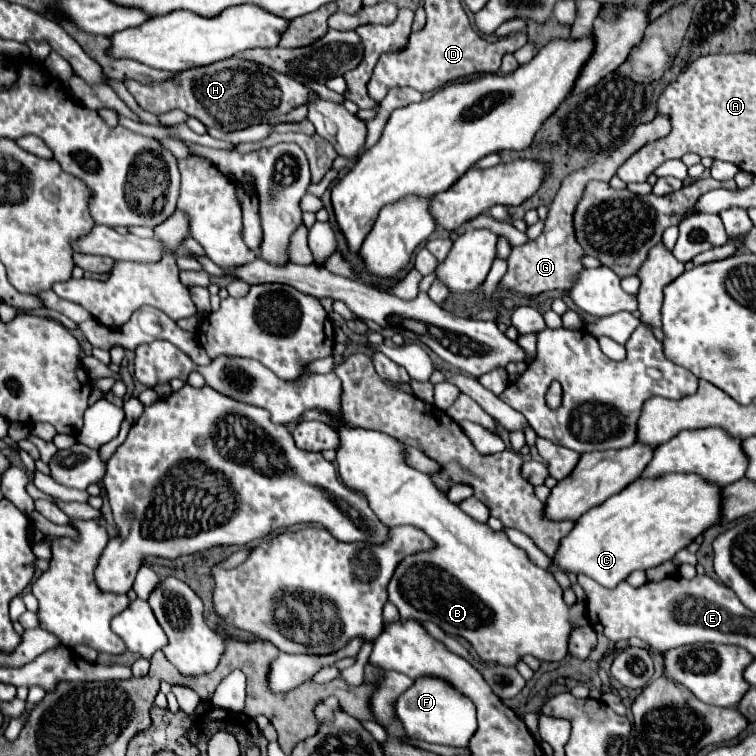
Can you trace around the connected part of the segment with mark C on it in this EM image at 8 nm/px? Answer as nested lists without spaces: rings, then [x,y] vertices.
[[[669,474],[657,480],[635,480],[625,490],[611,496],[603,504],[591,508],[577,520],[573,530],[559,542],[547,572],[555,574],[557,570],[561,570],[565,574],[575,576],[585,574],[605,588],[615,588],[619,582],[627,580],[631,572],[649,570],[665,560],[671,560],[679,550],[691,544],[709,526],[717,524],[721,518],[719,490],[721,488],[715,488],[715,484],[701,482],[699,476],[693,474]]]

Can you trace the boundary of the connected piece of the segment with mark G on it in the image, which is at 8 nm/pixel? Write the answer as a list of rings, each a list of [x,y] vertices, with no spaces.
[[[665,114],[655,116],[651,122],[639,124],[635,128],[633,136],[623,146],[619,146],[613,154],[609,154],[605,160],[593,162],[587,168],[569,174],[563,180],[559,192],[557,192],[557,196],[551,204],[551,210],[549,210],[549,216],[547,216],[547,222],[545,222],[545,228],[543,228],[541,236],[537,240],[533,240],[531,244],[527,242],[523,246],[513,248],[513,252],[509,256],[509,270],[503,276],[503,280],[499,282],[499,292],[505,294],[507,290],[515,290],[519,296],[531,296],[531,294],[541,294],[541,292],[549,292],[549,290],[569,290],[575,284],[577,276],[585,270],[585,266],[581,264],[581,258],[585,256],[585,252],[583,252],[581,244],[575,238],[575,228],[573,228],[573,214],[575,214],[575,208],[577,208],[577,204],[579,204],[579,200],[585,192],[585,186],[591,180],[609,182],[611,176],[617,172],[617,168],[629,156],[633,156],[645,144],[665,138],[669,132],[671,132],[671,118],[665,116]]]

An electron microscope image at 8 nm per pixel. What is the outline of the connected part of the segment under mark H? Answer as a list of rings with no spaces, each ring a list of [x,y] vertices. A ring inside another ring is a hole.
[[[219,60],[209,66],[193,68],[181,72],[177,78],[165,84],[139,84],[125,80],[127,90],[133,94],[137,104],[153,114],[163,114],[173,108],[181,108],[189,116],[201,120],[207,128],[219,128],[223,132],[243,130],[255,124],[269,122],[281,114],[291,112],[291,108],[305,102],[309,88],[293,78],[279,74],[267,66],[259,66],[247,60]]]

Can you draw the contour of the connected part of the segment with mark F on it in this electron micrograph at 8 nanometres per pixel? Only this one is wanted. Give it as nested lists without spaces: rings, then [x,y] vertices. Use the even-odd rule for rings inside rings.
[[[421,676],[413,682],[413,686],[397,698],[397,716],[403,722],[403,728],[409,738],[433,742],[433,744],[449,744],[449,746],[467,746],[469,736],[477,730],[475,704],[471,698],[461,694],[453,684],[441,680],[437,676]]]

